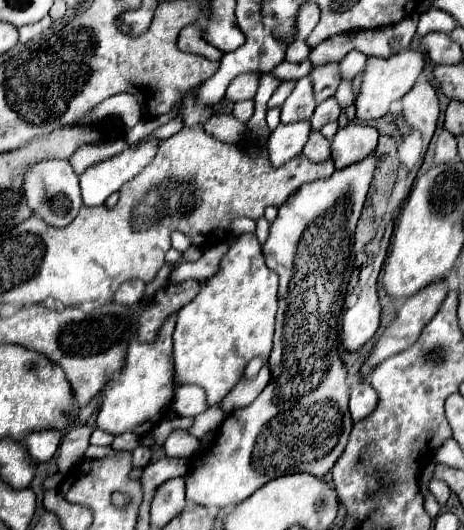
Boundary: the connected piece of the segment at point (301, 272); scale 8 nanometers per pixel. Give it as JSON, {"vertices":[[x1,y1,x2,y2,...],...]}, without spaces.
{"vertices":[[375,155,361,163,335,171,329,179,303,185,293,193,285,205,279,207,277,219,271,223,271,233,265,241,267,267,279,275,279,311,275,325,273,351,269,357,271,381,261,395,247,407,233,411,221,425,213,445,191,461,189,471,183,475,187,489,187,503,203,507,231,507,249,497,263,483,287,473,311,473,323,477,333,469,345,451,349,431,353,427,347,409,347,369,339,355,339,321,343,299,347,293,351,271,355,269,355,225,373,177]]}

